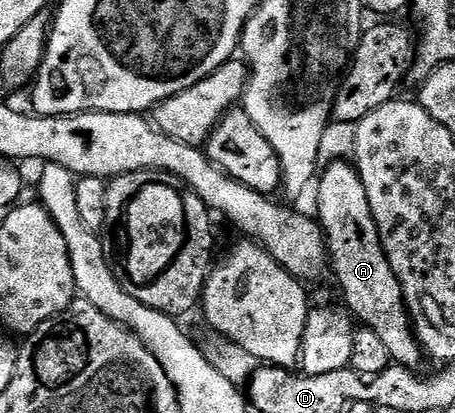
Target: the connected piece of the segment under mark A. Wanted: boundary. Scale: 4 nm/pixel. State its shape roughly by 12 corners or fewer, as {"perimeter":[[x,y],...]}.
{"perimeter":[[349,160],[315,218],[344,309],[396,365],[423,359],[403,290]]}

